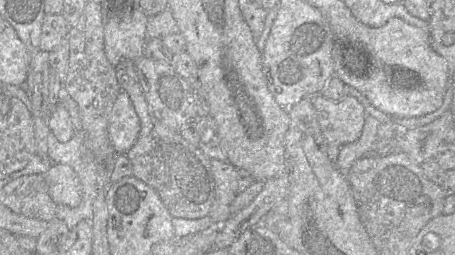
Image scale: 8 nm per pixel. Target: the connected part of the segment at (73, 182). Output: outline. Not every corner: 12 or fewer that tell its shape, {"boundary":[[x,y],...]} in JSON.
{"boundary":[[52,163],[44,174],[56,205],[81,201],[77,173]]}

